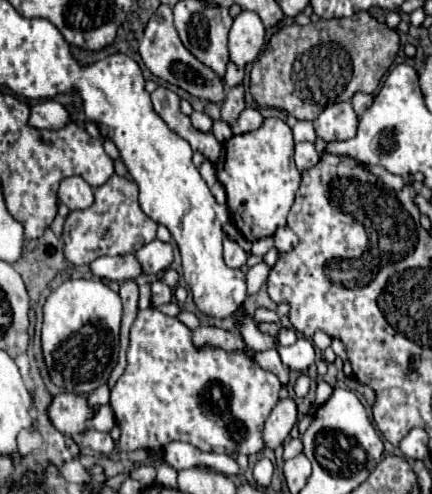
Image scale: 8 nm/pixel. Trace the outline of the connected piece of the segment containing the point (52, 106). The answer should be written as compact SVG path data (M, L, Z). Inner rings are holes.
M53 99L39 101L31 105L29 125L35 129L61 129L61 125L69 123L69 113L65 107Z

